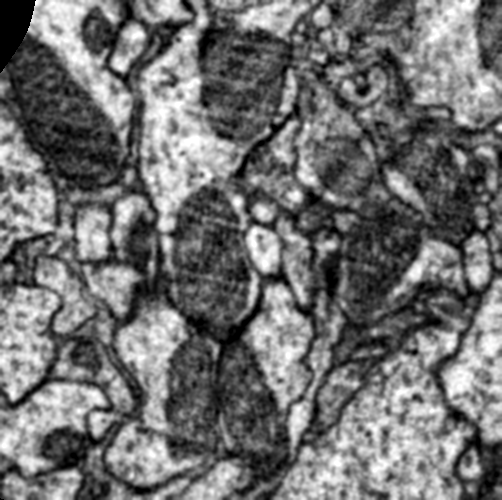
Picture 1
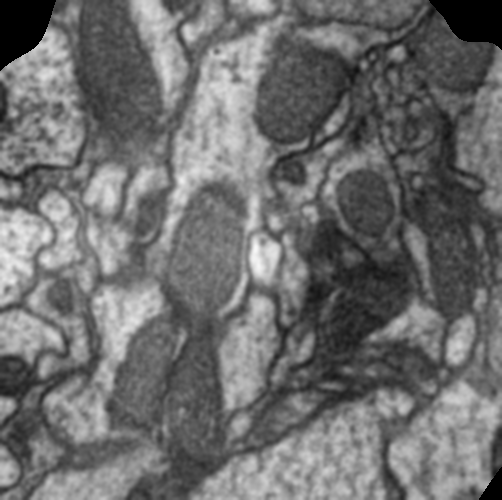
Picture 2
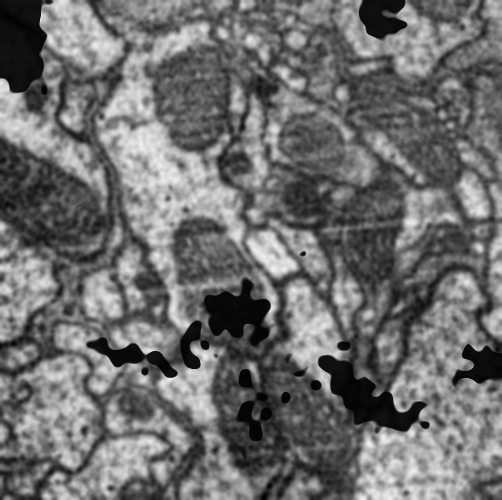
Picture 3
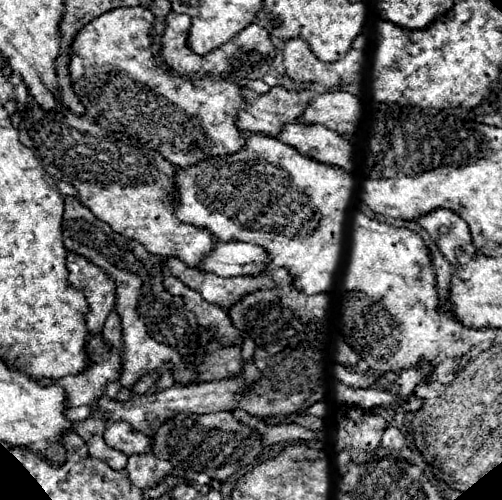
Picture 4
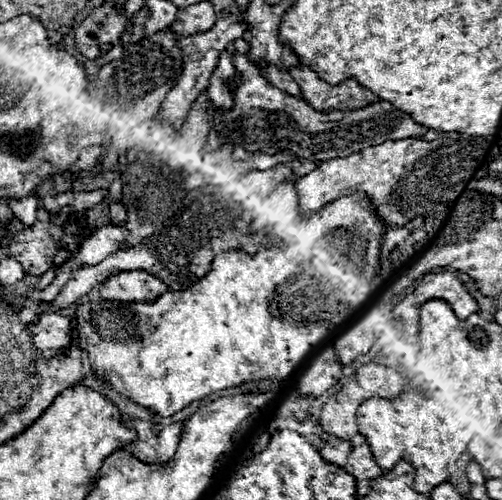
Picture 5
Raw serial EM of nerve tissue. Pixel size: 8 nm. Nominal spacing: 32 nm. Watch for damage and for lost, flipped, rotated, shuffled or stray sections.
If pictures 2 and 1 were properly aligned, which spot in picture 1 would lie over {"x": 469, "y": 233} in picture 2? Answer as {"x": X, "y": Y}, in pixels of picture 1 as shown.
{"x": 451, "y": 161}

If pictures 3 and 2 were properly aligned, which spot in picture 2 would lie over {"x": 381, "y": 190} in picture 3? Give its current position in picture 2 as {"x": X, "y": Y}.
{"x": 390, "y": 283}

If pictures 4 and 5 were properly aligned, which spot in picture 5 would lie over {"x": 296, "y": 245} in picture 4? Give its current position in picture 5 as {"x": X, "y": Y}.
{"x": 261, "y": 283}

